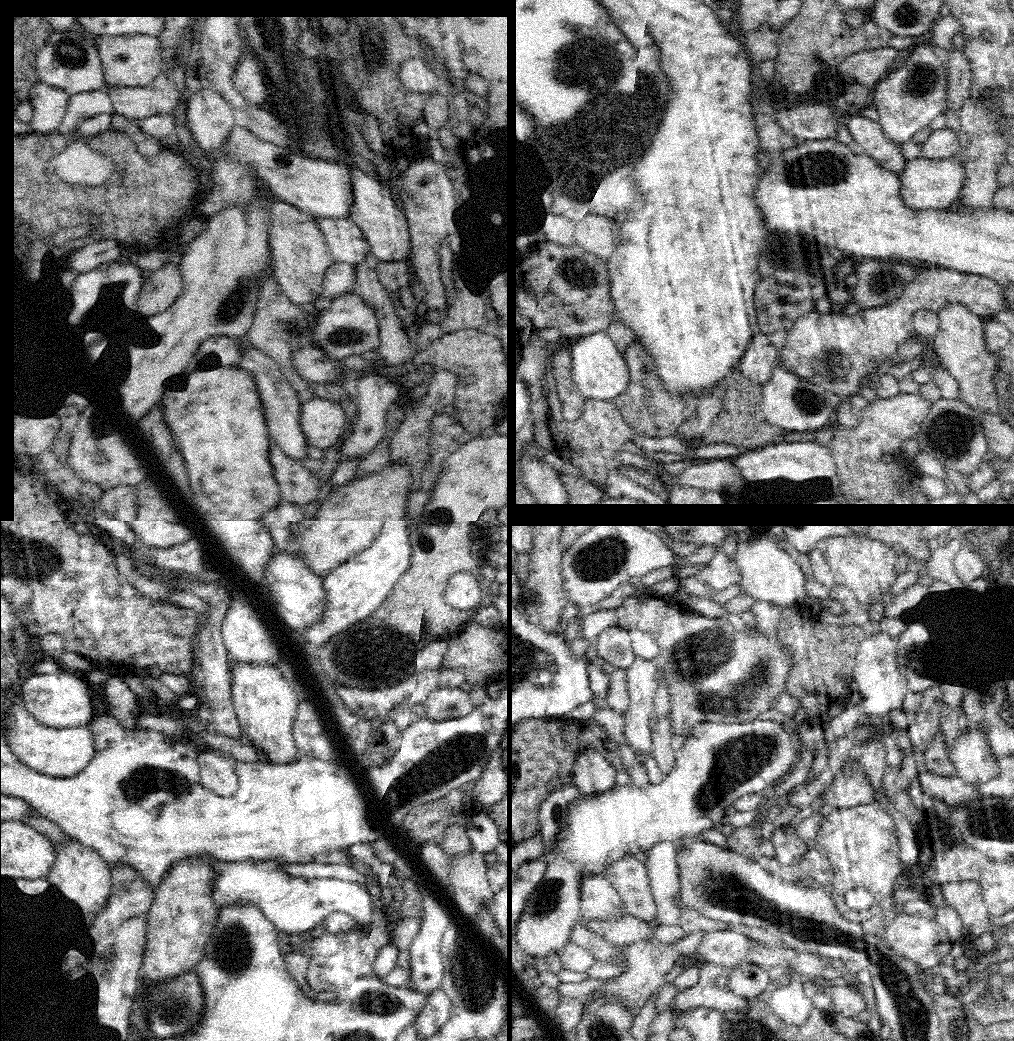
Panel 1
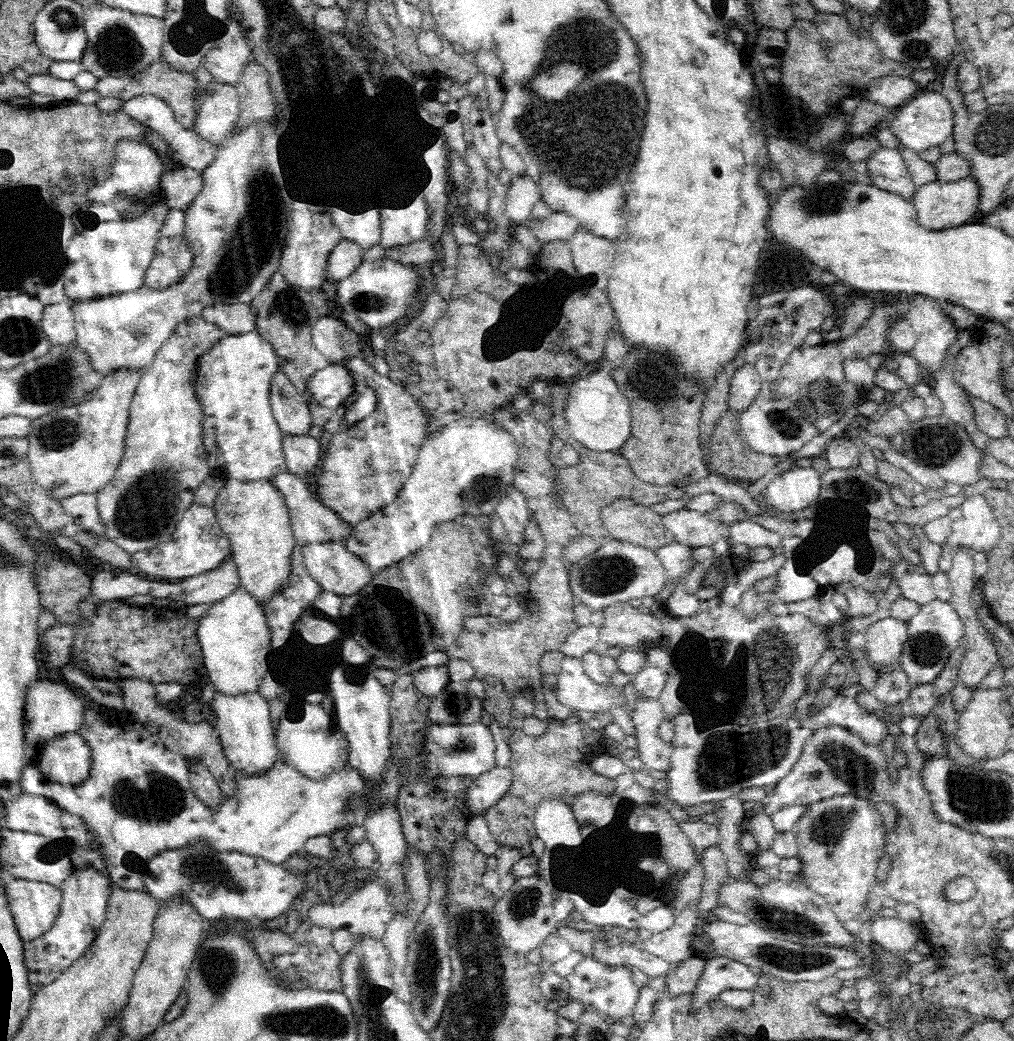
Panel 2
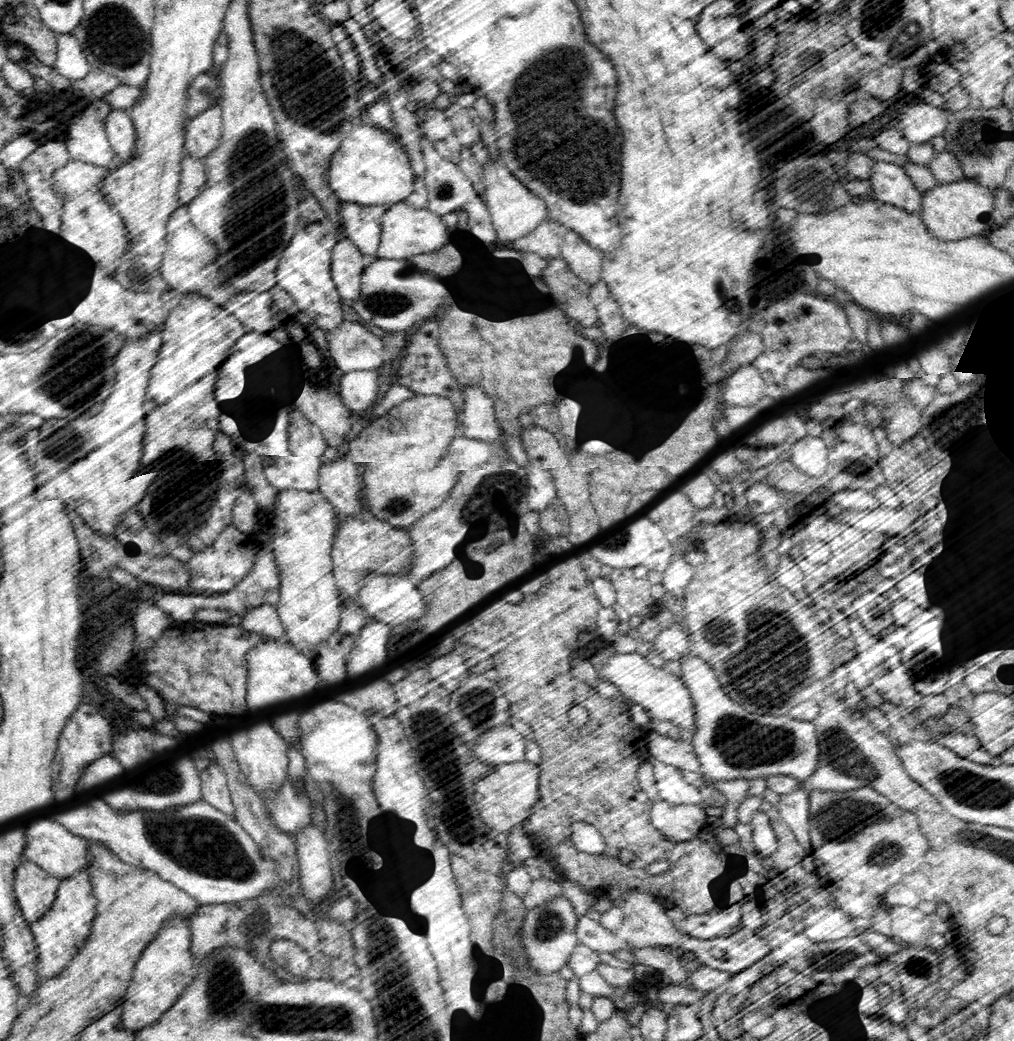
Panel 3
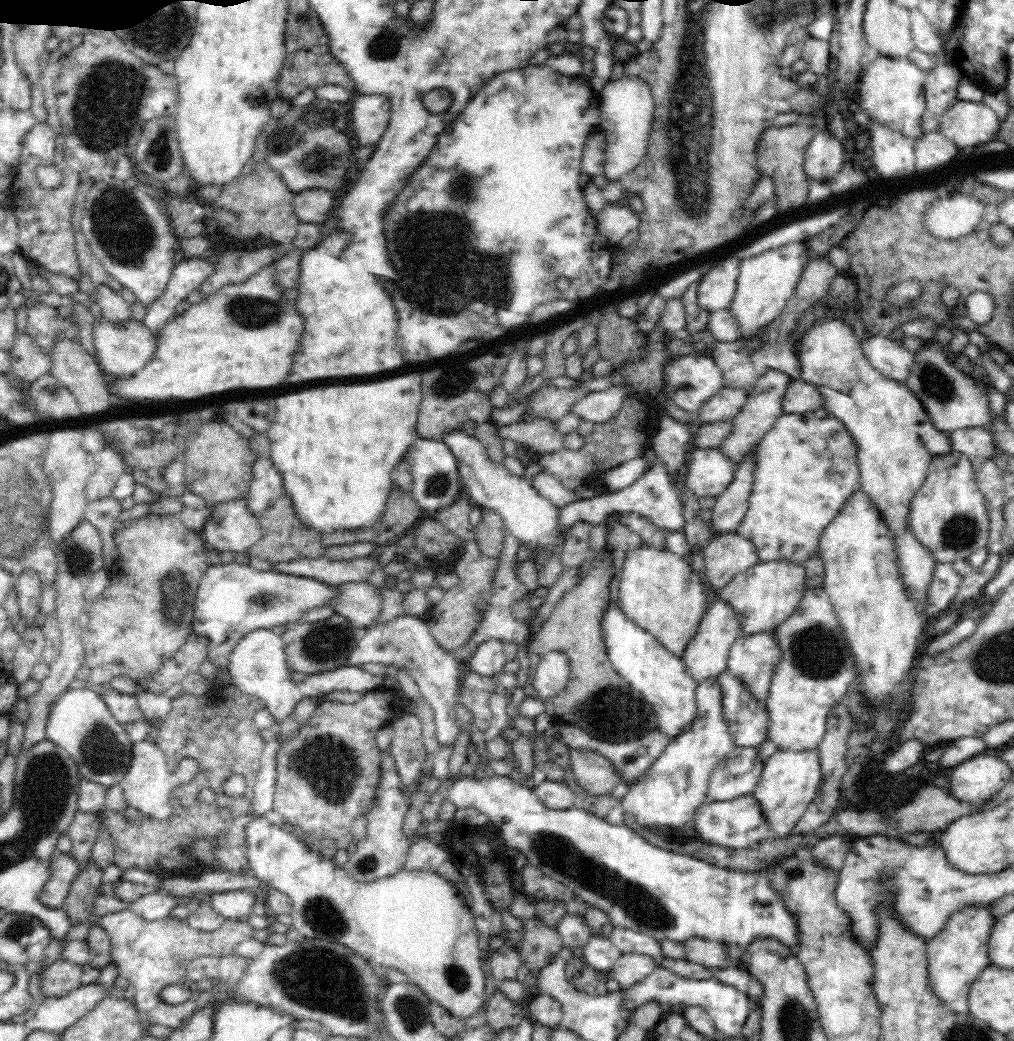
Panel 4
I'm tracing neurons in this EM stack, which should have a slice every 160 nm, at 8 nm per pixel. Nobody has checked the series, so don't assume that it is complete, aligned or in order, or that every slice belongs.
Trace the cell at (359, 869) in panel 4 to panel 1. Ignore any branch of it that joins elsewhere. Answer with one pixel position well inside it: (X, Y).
(642, 677)

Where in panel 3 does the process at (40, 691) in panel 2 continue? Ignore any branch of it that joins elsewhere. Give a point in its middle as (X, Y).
(87, 735)

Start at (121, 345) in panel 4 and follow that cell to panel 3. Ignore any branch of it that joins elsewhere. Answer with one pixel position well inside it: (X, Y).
(966, 209)

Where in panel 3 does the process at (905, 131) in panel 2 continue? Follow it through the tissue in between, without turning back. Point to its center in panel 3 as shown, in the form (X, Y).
(918, 124)

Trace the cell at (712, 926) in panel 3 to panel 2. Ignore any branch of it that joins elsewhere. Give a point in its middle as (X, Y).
(555, 824)

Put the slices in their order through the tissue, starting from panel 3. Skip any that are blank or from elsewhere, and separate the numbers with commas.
3, 2, 1, 4

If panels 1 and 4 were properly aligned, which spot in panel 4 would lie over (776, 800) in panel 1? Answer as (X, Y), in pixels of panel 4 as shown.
(243, 897)

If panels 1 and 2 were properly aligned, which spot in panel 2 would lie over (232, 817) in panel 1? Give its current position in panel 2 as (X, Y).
(214, 815)

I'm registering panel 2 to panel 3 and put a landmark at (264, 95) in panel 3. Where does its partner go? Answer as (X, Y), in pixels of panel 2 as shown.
(279, 101)

